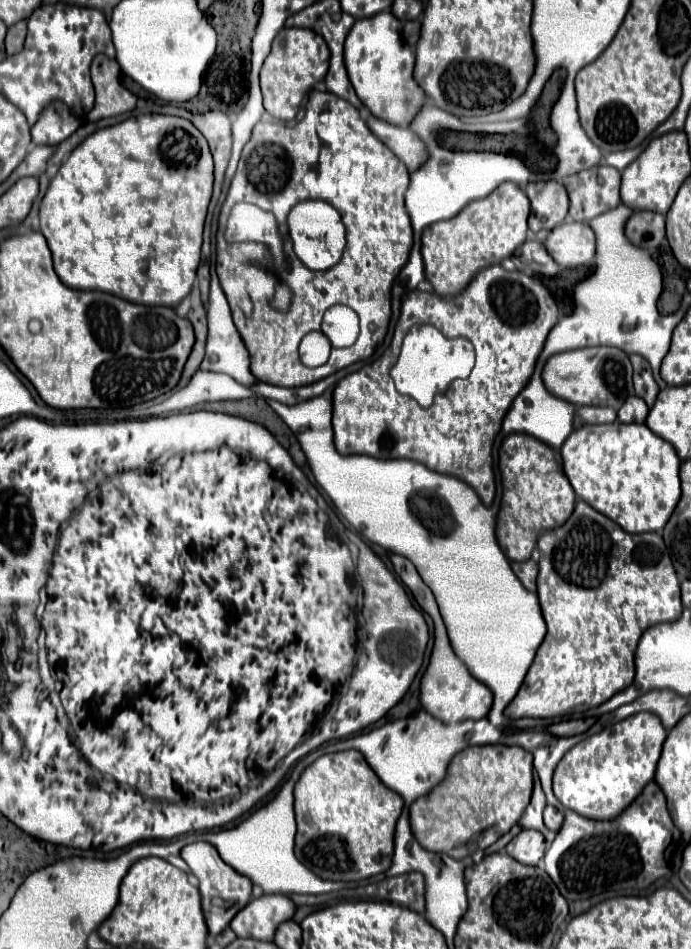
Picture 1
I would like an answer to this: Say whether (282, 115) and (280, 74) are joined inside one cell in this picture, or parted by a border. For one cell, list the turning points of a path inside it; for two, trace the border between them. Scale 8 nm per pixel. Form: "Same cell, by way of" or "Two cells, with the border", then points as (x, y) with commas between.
Same cell, by way of (282, 95)

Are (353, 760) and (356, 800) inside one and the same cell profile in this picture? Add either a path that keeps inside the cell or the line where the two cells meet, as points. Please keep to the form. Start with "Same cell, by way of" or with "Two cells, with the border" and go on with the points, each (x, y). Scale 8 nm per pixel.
Same cell, by way of (348, 776)

